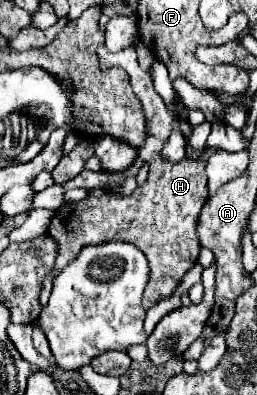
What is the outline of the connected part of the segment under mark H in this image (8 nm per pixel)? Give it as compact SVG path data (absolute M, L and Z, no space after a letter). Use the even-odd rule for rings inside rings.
M104 45L100 49L100 59L102 67L110 65L120 65L122 69L128 71L132 89L136 97L142 103L144 115L146 115L146 125L148 125L148 137L144 141L144 147L140 149L140 157L150 161L150 173L148 179L142 187L136 187L136 191L130 197L116 197L108 193L106 189L94 189L92 195L84 201L76 203L66 203L62 205L52 223L48 233L56 239L58 243L58 259L52 271L64 269L68 263L72 263L80 247L86 245L98 245L104 241L128 241L140 247L140 251L148 257L150 263L150 283L144 291L142 305L148 309L152 303L156 303L158 297L168 297L172 291L178 287L182 275L196 263L198 253L200 253L200 243L196 235L196 219L204 207L208 189L206 189L206 159L204 155L198 161L182 159L178 163L166 163L160 159L160 145L166 141L166 137L172 131L172 119L166 111L164 99L156 93L152 85L150 73L142 71L138 65L136 49L124 49L116 55L112 55Z

